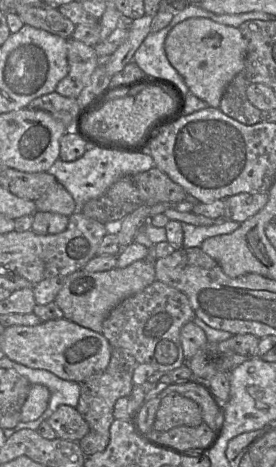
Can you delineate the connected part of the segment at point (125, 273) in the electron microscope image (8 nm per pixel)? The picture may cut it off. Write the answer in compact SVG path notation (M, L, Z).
M150 258L138 260L127 267L108 271L89 272L79 269L65 277L65 282L55 298L64 318L95 332L102 333L103 322L110 312L126 298L142 291L156 279L155 264Z

